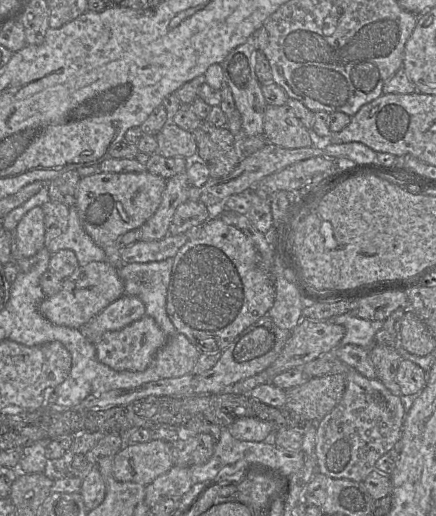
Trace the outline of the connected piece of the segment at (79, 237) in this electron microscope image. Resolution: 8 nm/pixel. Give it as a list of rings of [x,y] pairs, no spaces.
[[[75,205],[69,207],[69,220],[65,232],[45,246],[53,254],[62,249],[72,250],[80,266],[91,262],[106,261],[104,250],[85,232]]]

